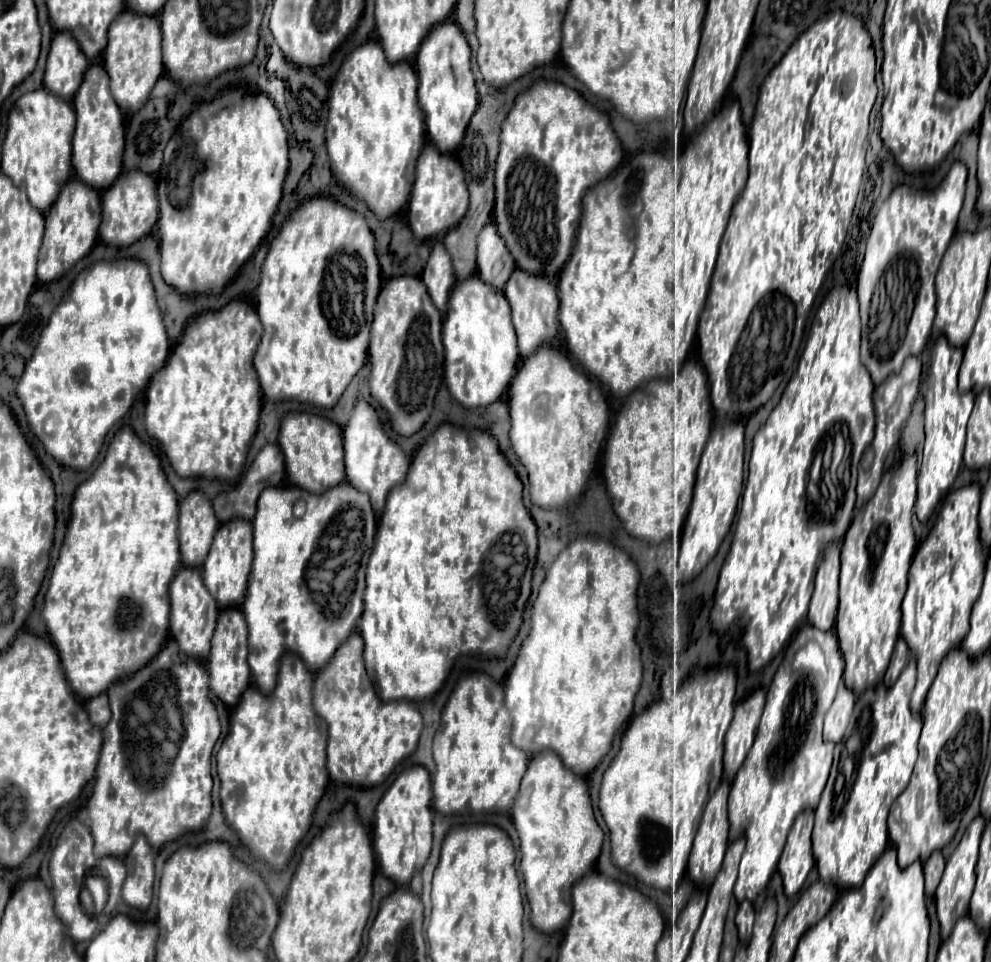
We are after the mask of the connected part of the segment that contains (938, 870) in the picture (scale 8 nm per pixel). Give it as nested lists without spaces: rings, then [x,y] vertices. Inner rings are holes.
[[[934,852],[926,862],[924,862],[924,876],[926,876],[926,896],[934,896],[940,878],[944,874],[944,866],[946,860],[942,856],[942,852]]]

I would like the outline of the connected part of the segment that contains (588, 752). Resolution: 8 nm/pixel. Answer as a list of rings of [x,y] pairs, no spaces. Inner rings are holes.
[[[600,538],[576,540],[548,568],[534,602],[530,634],[504,682],[516,748],[528,756],[552,750],[576,776],[592,774],[608,754],[616,730],[632,716],[634,696],[642,680],[640,648],[634,642],[634,628],[638,628],[638,580],[640,574],[630,556]]]

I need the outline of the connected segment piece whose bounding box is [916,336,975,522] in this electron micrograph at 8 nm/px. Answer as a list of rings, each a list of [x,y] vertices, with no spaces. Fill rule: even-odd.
[[[944,336],[934,346],[932,362],[930,362],[930,378],[924,394],[926,410],[926,444],[924,458],[918,472],[918,500],[916,500],[916,516],[920,522],[928,522],[940,502],[946,498],[948,488],[958,476],[962,466],[963,452],[966,440],[967,423],[974,407],[975,394],[958,394],[958,373],[963,360],[964,350],[948,344]],[[962,402],[962,406],[960,406]],[[960,408],[960,412],[958,412]]]

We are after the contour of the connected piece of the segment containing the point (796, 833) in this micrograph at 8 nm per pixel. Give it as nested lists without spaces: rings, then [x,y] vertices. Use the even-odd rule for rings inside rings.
[[[806,810],[796,818],[788,834],[788,842],[778,864],[778,872],[784,880],[784,894],[788,898],[800,892],[808,872],[814,866],[814,856],[810,850],[812,826],[814,826],[814,812]]]

